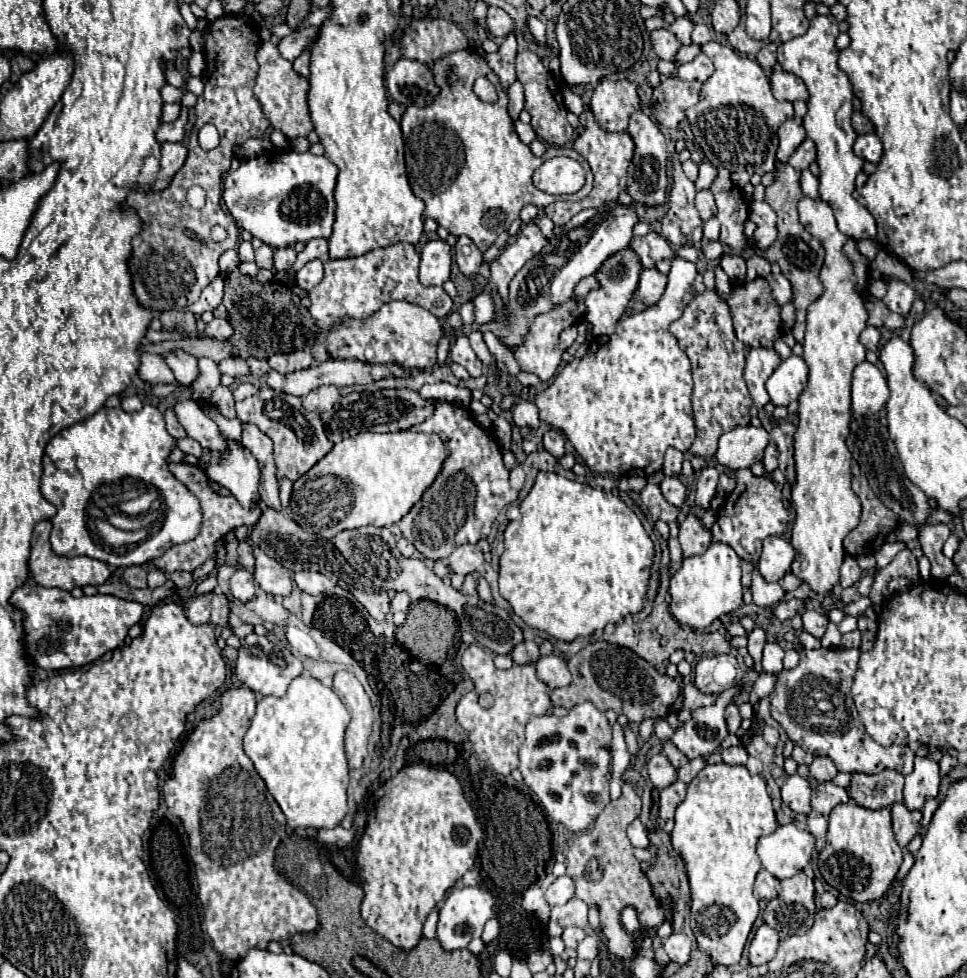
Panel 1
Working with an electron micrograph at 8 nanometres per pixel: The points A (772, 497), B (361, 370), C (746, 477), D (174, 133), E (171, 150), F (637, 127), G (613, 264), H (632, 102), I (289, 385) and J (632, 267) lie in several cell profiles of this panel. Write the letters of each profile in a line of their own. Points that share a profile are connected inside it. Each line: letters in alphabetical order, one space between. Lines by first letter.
A C
B I
D
E
F
G J
H

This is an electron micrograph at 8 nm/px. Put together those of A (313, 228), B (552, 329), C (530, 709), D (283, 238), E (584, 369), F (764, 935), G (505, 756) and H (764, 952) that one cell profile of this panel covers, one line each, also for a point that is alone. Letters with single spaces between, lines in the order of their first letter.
A D
B
C G
E
F H

